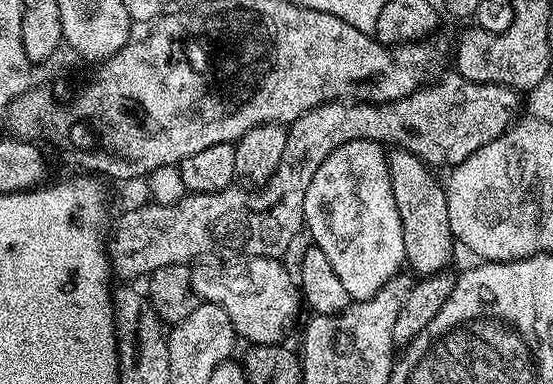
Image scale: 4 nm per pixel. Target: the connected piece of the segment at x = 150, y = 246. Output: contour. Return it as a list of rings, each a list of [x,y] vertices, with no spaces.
[[[457,71],[443,72],[440,79],[423,85],[411,97],[404,99],[381,103],[353,99],[326,101],[289,122],[284,155],[280,155],[277,171],[251,197],[244,190],[231,187],[215,193],[187,192],[181,202],[175,205],[147,203],[139,209],[128,210],[115,223],[114,230],[112,225],[106,241],[113,276],[122,277],[118,279],[145,278],[160,267],[186,265],[195,259],[205,258],[202,256],[217,245],[222,249],[242,249],[246,245],[246,257],[285,258],[290,244],[297,239],[298,232],[304,229],[304,195],[308,195],[308,183],[312,183],[312,175],[320,171],[320,163],[324,163],[324,159],[328,159],[328,155],[332,155],[332,151],[336,151],[339,145],[353,141],[376,141],[386,147],[406,149],[431,167],[455,167],[515,123],[519,116],[518,107],[520,111],[519,90],[503,85],[478,85],[475,81],[464,79]]]

